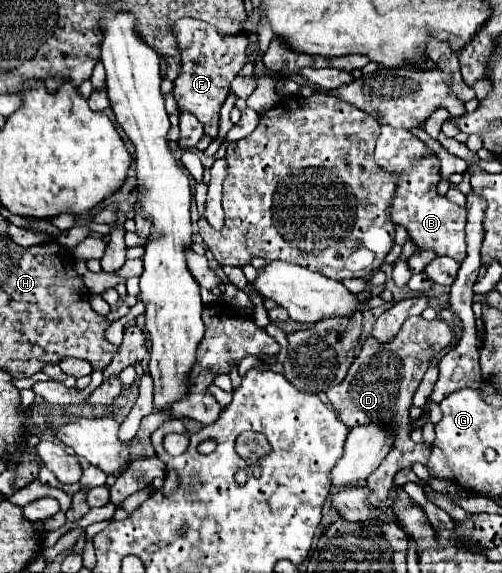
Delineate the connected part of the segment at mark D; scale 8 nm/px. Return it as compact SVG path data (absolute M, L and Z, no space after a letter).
M419 316L407 318L399 330L399 334L391 342L377 342L373 336L369 336L361 348L355 360L351 362L351 368L347 370L347 376L341 384L327 390L327 398L337 410L339 418L349 426L363 426L363 424L377 424L381 428L389 428L393 434L393 446L391 452L385 456L381 466L367 478L367 502L373 508L385 508L387 494L391 492L393 478L401 468L411 468L414 463L427 464L431 446L429 444L415 444L411 440L411 398L427 372L433 356L437 356L445 346L449 346L449 324L443 320L427 322Z

